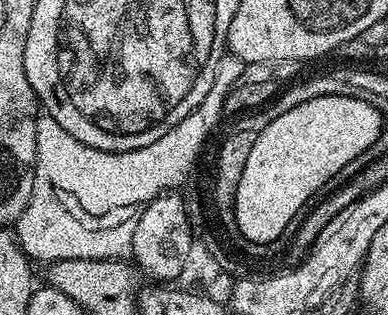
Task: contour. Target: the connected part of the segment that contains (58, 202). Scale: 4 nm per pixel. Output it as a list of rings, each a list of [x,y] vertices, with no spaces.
[[[227,52],[218,64],[216,79],[212,87],[208,87],[208,95],[204,95],[200,107],[180,119],[168,135],[160,135],[156,143],[132,151],[113,153],[88,147],[88,143],[80,143],[80,139],[68,135],[56,119],[39,116],[32,195],[16,222],[16,236],[22,252],[34,263],[60,259],[113,261],[129,258],[139,212],[148,202],[185,183],[202,153],[202,144],[223,116],[222,107],[245,67],[246,62]]]

